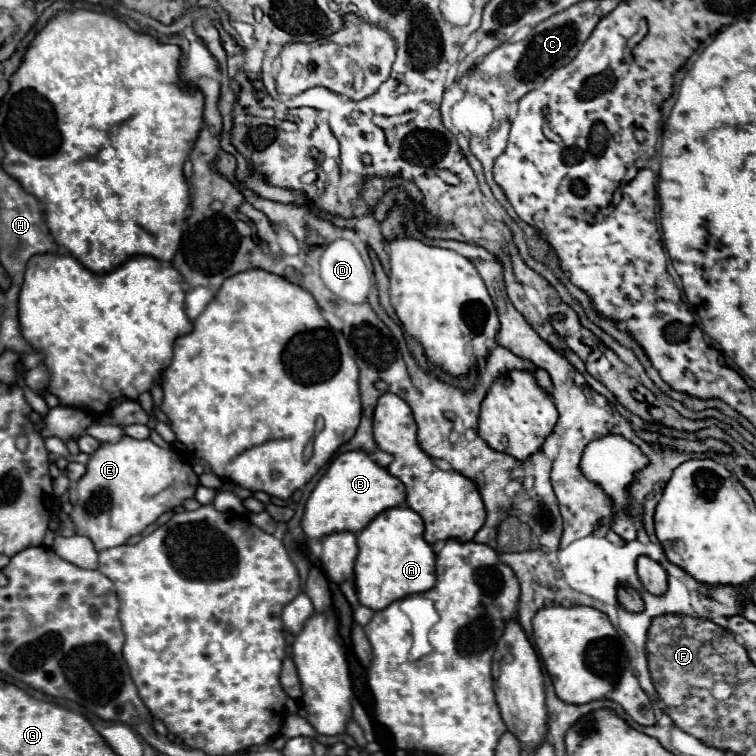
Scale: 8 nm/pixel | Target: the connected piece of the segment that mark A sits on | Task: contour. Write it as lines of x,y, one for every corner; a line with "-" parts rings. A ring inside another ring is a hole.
394,506
378,514
358,534
358,558
354,566
354,586
362,606
384,610
394,600
426,592
434,586
434,552
424,540
424,522
408,506

